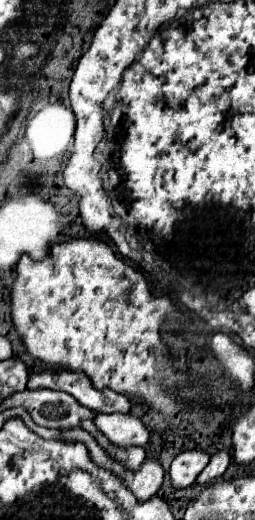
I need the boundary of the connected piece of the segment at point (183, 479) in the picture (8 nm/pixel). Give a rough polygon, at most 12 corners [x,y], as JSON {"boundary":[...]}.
{"boundary":[[180,452],[170,466],[174,488],[192,486],[208,452]]}

